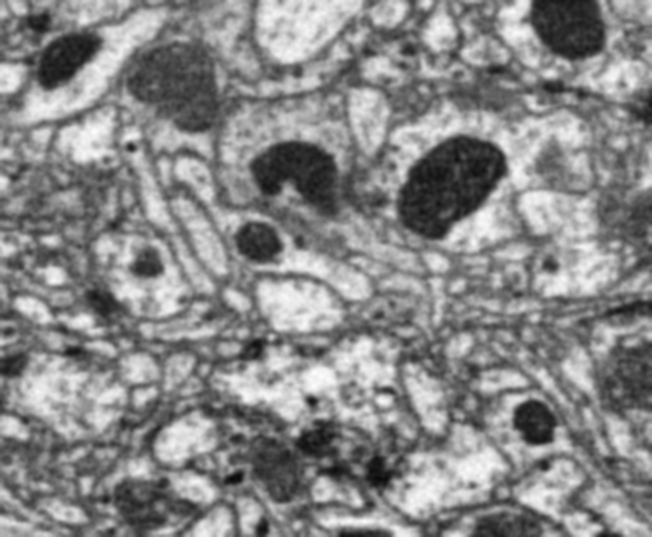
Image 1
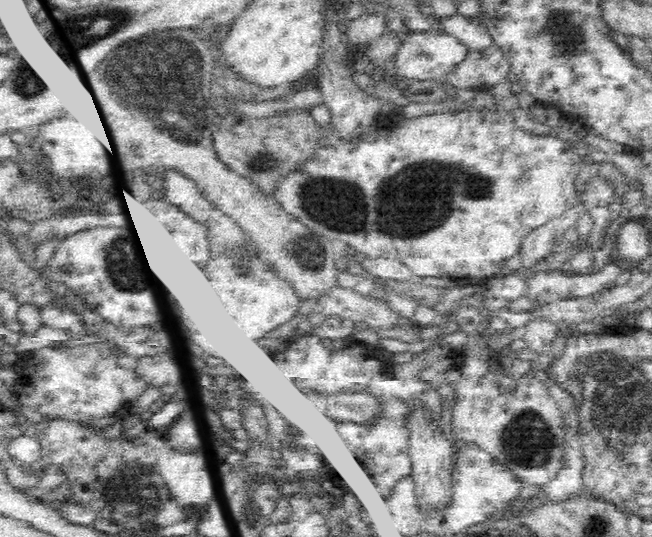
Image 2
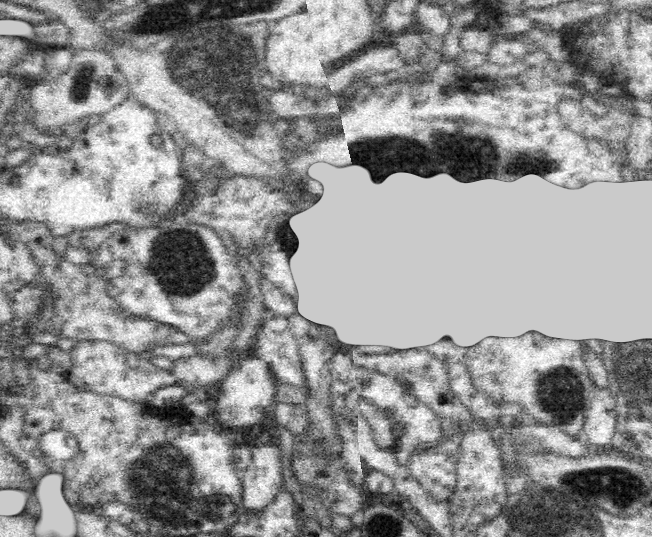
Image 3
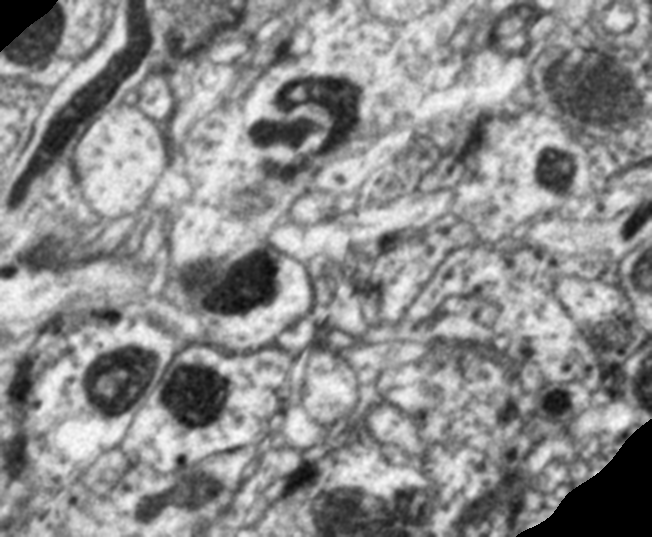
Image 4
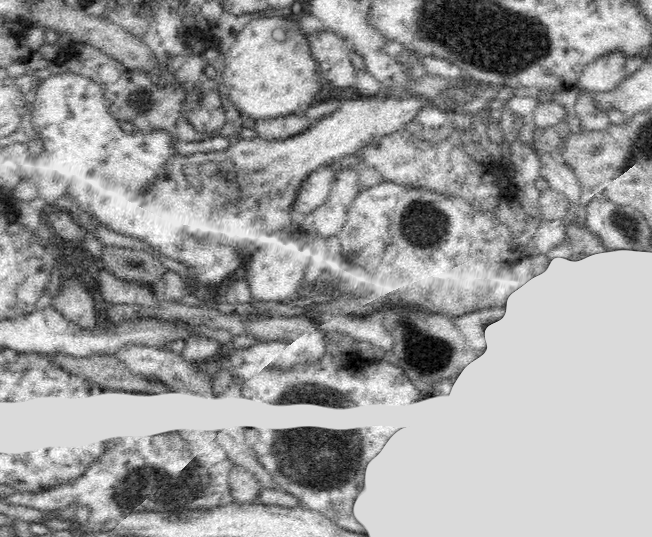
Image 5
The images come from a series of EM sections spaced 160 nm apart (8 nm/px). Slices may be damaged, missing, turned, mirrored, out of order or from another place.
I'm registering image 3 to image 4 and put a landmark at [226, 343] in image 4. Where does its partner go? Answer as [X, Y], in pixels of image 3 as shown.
[243, 256]

